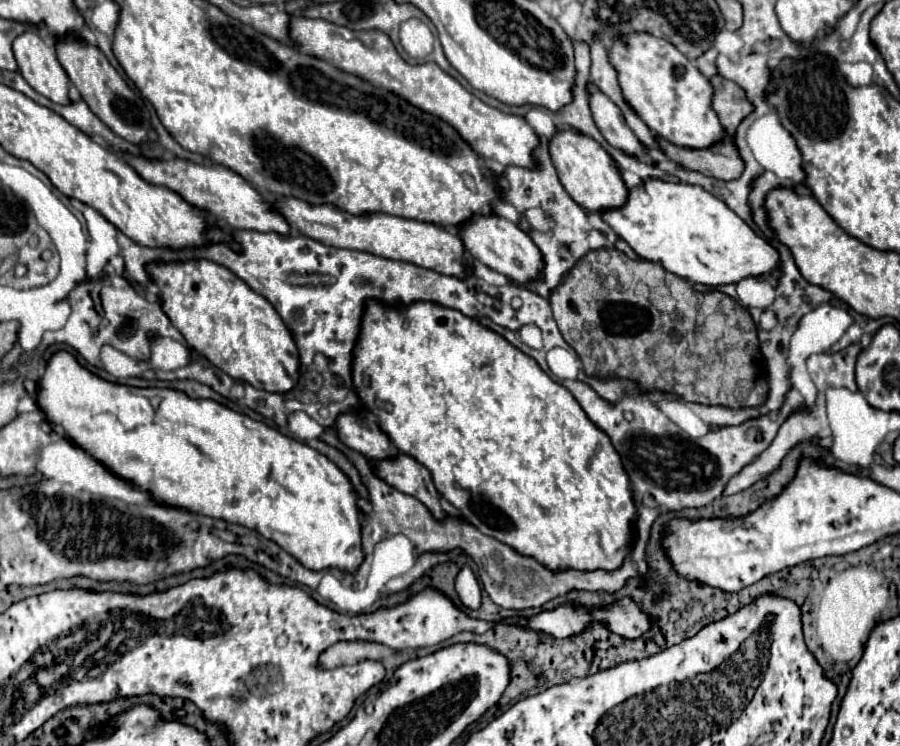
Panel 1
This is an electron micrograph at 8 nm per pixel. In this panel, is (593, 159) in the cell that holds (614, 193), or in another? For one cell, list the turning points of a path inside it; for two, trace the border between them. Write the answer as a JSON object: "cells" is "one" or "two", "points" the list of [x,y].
{"cells":"one","points":[[613,181]]}

